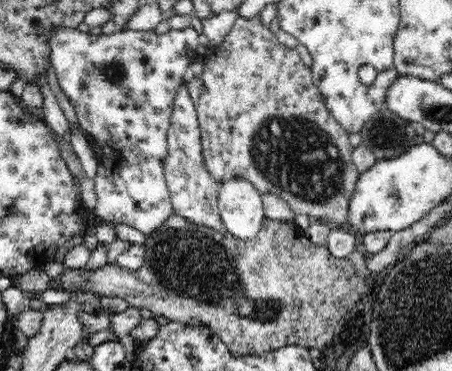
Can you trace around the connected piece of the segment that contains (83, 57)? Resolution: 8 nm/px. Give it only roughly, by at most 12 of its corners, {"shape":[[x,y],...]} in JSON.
{"shape":[[197,23],[48,40],[99,160],[97,220],[149,236]]}

